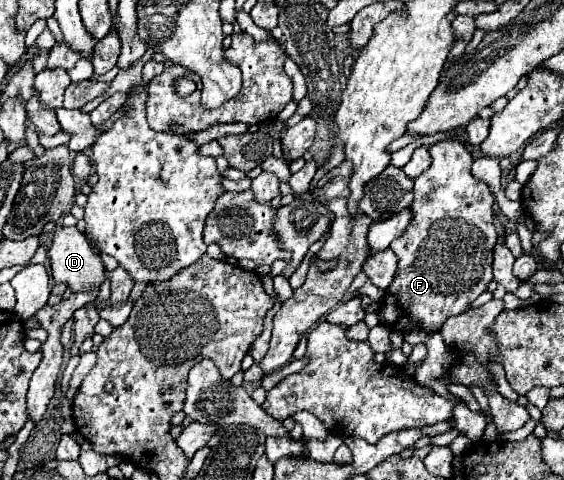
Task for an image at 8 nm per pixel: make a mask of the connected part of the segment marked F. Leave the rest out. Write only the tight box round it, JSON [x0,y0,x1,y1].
[378,138,498,334]

